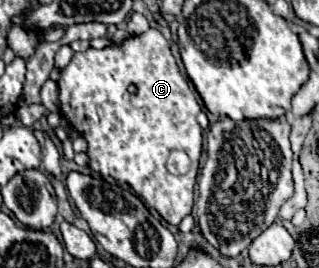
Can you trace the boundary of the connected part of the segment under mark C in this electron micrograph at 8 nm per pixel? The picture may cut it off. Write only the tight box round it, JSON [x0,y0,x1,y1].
[58,29,202,225]

